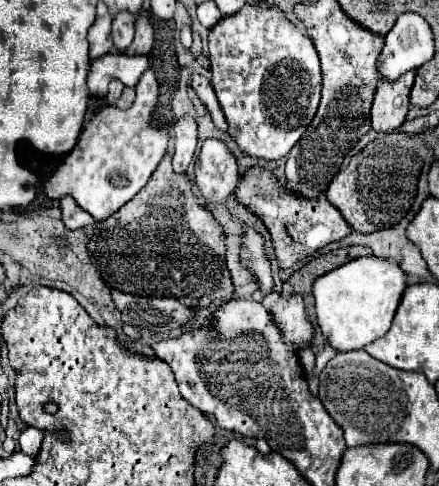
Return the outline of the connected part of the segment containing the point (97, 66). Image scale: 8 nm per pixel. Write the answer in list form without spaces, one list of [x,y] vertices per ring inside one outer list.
[[[103,54],[89,62],[87,84],[93,96],[105,96],[107,84],[119,78],[125,86],[135,86],[139,76],[147,70],[147,56],[123,56],[123,54]]]

